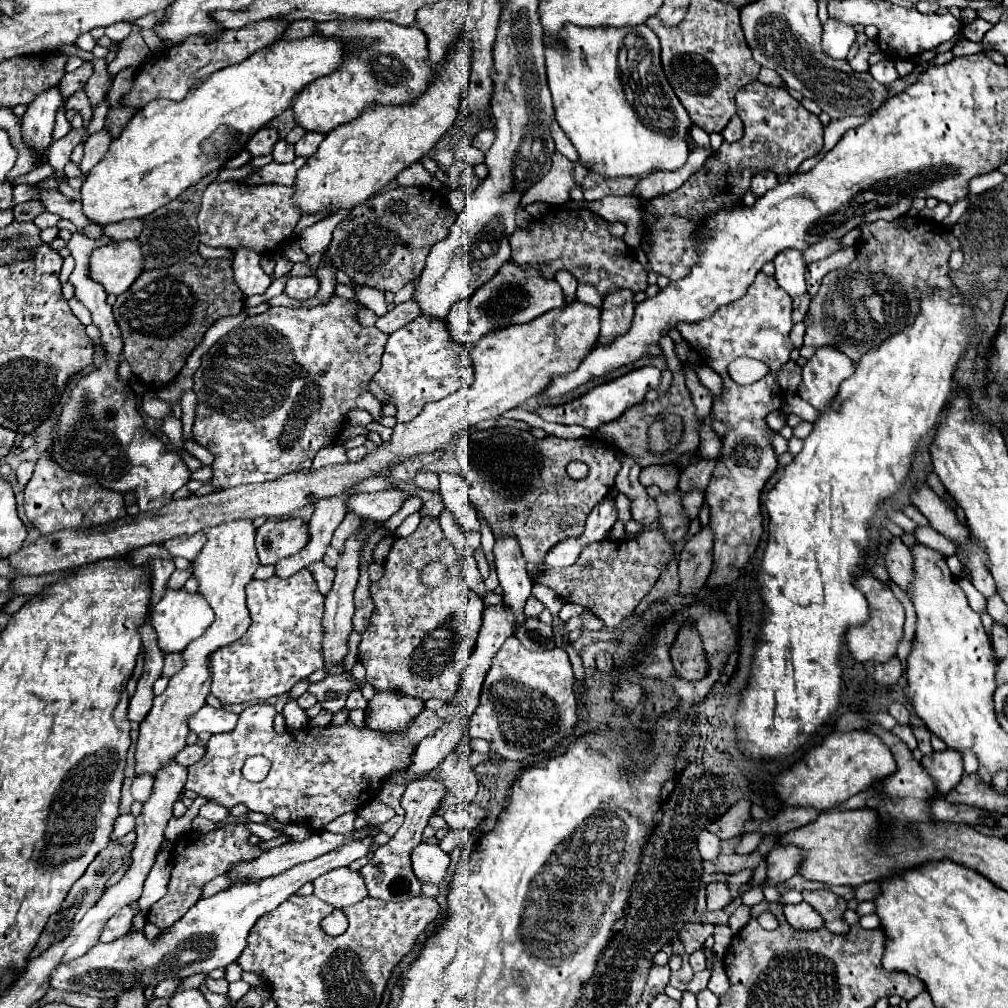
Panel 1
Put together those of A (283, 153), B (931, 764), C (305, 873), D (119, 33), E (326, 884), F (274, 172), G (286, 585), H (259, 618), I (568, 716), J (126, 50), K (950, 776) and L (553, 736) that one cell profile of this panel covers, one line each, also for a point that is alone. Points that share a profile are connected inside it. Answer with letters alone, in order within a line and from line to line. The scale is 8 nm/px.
A
B K
C
D
E
F
G H
I L
J

